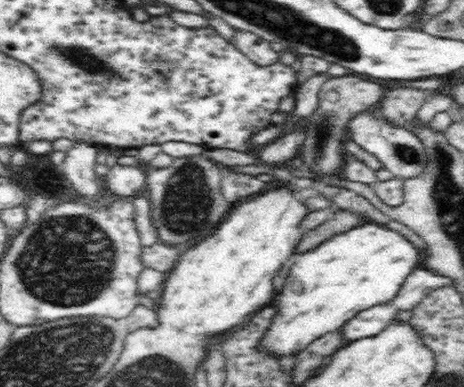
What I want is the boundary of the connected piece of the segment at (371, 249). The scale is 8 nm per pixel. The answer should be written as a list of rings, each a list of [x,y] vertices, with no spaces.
[[[370,221],[333,236],[314,250],[299,253],[283,289],[273,300],[271,306],[277,315],[261,346],[282,357],[294,355],[323,334],[342,328],[358,313],[392,304],[406,278],[422,267],[419,255],[418,247],[400,232]]]

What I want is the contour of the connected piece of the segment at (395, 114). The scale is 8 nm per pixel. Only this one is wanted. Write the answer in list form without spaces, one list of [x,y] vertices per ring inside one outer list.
[[[415,87],[388,88],[380,105],[380,114],[385,116],[392,124],[406,127],[418,110],[430,98],[430,90]]]

